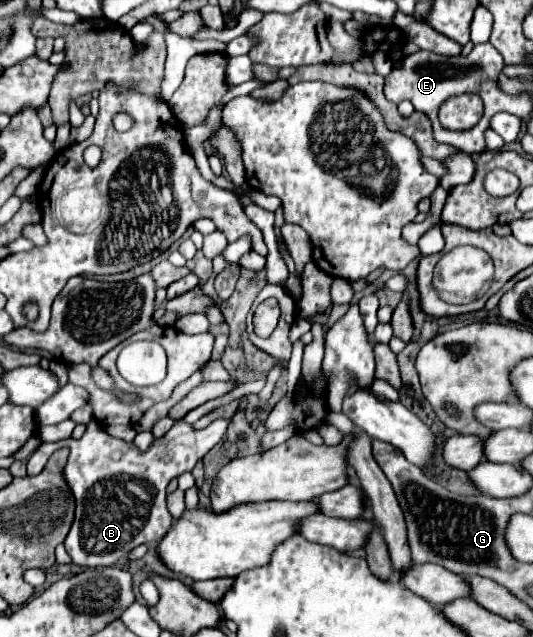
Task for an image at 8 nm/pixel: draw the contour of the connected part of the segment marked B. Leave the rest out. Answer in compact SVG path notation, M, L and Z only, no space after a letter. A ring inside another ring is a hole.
M220 418L204 430L194 430L180 420L168 434L154 440L146 452L140 452L132 442L106 434L96 422L90 422L84 436L78 440L66 438L54 444L40 444L40 448L28 458L28 476L40 474L54 450L62 446L70 448L64 478L76 498L76 518L64 546L72 556L72 562L84 568L112 566L132 548L160 540L174 520L166 508L168 482L190 472L194 464L222 440L228 424L230 420ZM114 500L126 500L126 514L124 504Z

